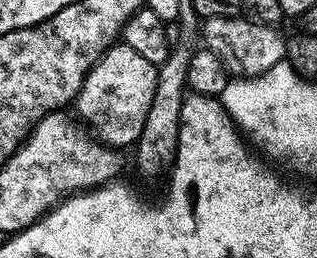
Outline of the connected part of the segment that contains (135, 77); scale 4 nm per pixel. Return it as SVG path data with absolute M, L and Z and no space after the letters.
M115 43L98 58L98 63L82 83L76 100L79 111L77 114L107 146L115 149L126 146L129 148L137 143L140 129L144 129L144 117L148 117L148 105L152 105L153 93L156 90L157 73L158 67L152 61L128 49L126 43Z

